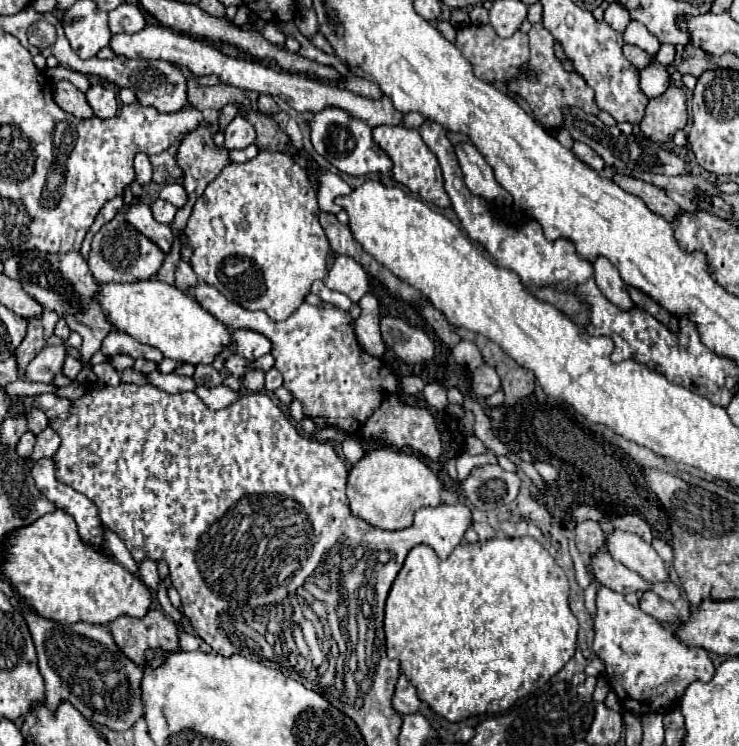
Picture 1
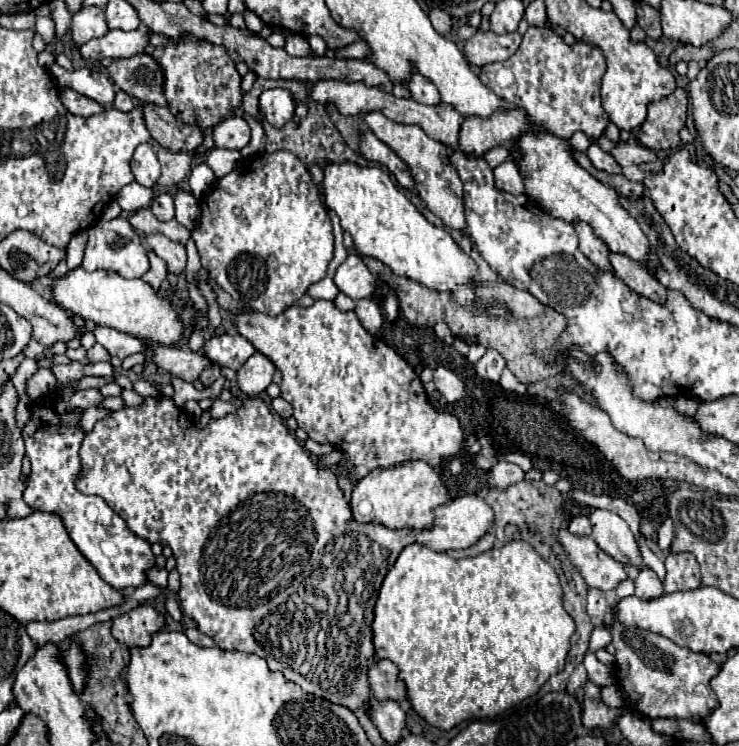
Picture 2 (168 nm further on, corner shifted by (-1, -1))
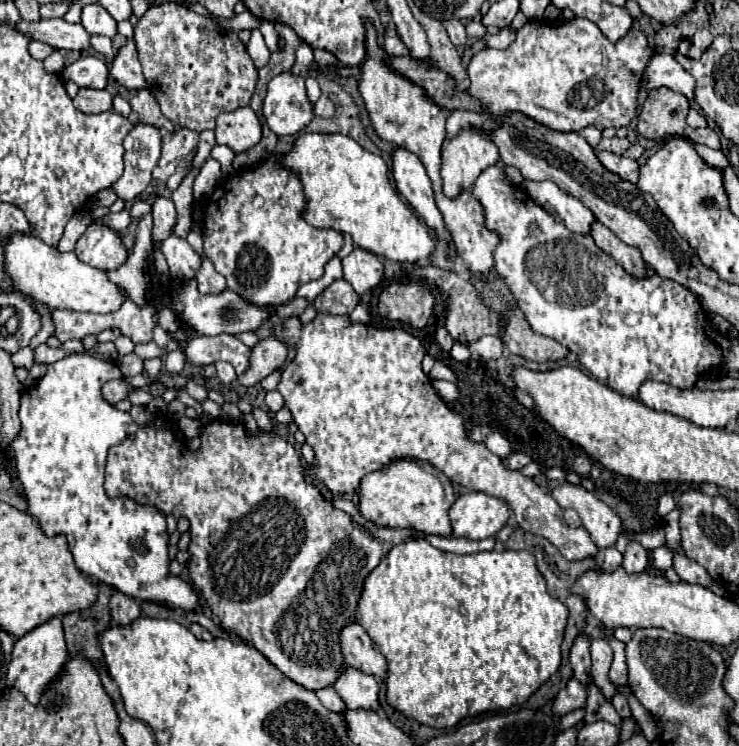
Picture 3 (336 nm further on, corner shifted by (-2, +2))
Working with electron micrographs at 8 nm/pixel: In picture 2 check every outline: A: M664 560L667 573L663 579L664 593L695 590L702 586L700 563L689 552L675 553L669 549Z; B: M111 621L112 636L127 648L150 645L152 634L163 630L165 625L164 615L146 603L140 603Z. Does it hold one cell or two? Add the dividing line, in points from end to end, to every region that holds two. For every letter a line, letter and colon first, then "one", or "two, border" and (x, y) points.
A: one
B: one

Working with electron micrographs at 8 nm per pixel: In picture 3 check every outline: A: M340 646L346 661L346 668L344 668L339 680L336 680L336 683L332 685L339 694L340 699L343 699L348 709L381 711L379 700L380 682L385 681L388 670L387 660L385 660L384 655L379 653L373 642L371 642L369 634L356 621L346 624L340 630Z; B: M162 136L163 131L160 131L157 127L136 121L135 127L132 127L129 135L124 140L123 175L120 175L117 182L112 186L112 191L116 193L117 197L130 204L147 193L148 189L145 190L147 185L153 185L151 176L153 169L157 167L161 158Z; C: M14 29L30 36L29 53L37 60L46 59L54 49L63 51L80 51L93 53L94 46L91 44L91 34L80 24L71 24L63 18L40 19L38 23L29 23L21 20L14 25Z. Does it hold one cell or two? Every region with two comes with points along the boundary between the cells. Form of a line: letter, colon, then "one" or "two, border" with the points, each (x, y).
A: two, border (346, 666), (350, 665), (366, 674), (372, 674), (379, 682)
B: one
C: two, border (31, 39), (46, 42), (54, 48)

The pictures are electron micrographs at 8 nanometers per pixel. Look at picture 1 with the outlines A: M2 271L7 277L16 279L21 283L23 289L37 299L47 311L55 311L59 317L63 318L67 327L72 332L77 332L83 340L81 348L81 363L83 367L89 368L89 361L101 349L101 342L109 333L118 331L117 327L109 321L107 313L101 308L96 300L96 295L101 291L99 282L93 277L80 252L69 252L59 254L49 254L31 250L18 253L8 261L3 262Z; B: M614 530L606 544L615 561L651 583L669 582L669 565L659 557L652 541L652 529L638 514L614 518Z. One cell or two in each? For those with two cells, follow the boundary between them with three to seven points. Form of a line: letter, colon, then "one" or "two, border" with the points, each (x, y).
A: one
B: two, border (614, 528), (634, 532), (650, 542)

